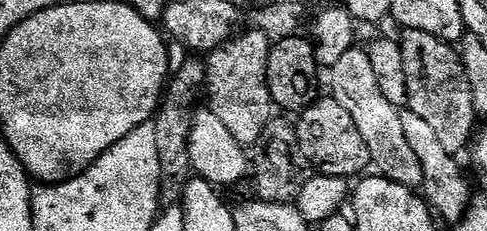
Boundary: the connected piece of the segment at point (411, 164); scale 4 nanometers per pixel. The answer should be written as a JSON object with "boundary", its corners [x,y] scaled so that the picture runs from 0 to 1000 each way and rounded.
{"boundary":[[[743,199],[721,208],[688,286],[686,320],[700,394],[694,398],[719,455],[729,502],[729,545],[764,658],[770,732],[776,727],[774,740],[805,788],[848,814],[864,810],[873,792],[871,732],[858,667],[850,658],[842,606],[834,593],[828,481],[784,390],[762,229],[749,203],[743,212]]]}

